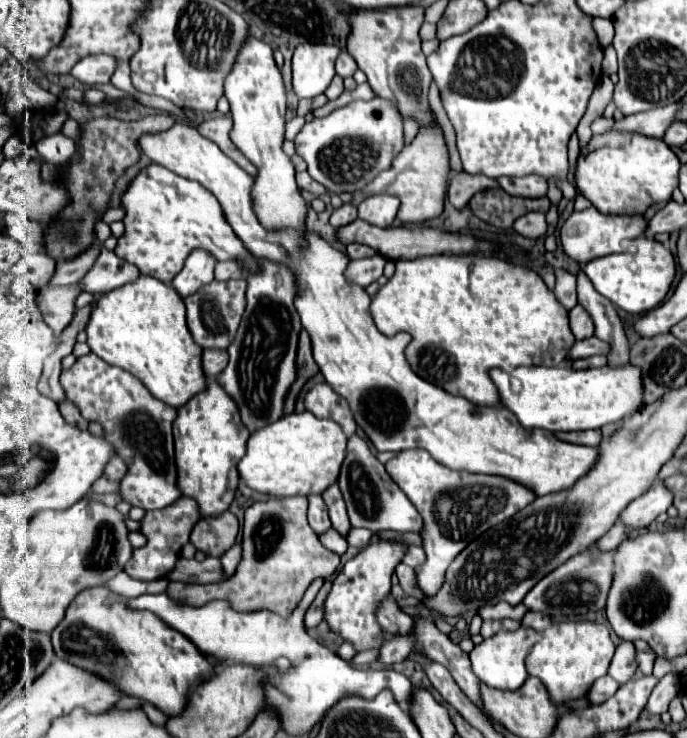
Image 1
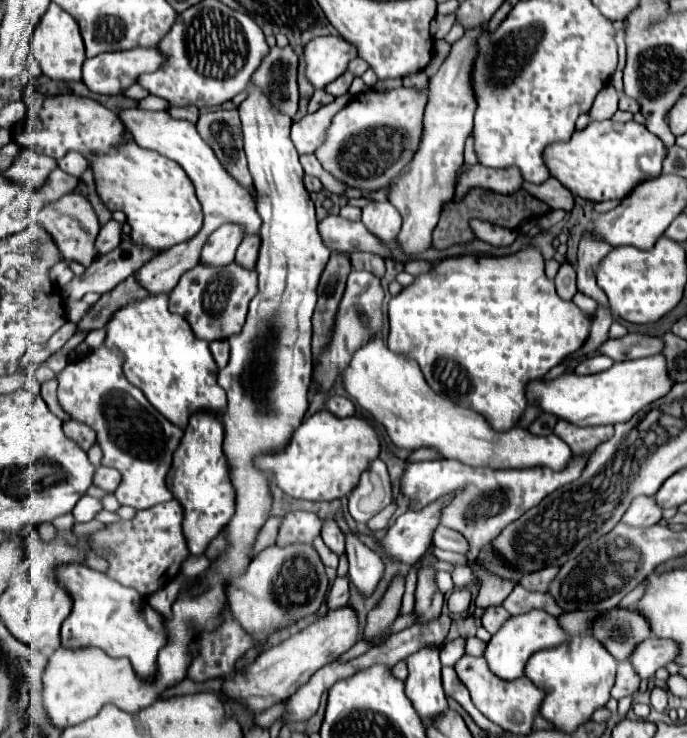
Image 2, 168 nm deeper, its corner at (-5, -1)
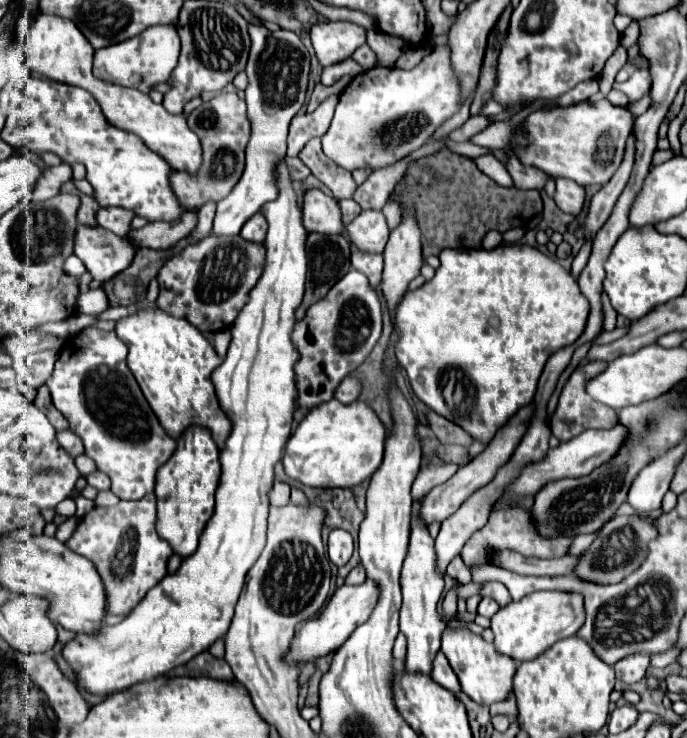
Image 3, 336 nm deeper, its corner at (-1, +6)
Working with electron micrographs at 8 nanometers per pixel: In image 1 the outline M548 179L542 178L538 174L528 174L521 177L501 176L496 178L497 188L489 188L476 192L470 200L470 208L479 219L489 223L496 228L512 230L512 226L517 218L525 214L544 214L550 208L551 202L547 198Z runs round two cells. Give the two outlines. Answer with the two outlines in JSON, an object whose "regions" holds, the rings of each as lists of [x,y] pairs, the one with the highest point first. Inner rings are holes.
{"regions":[[[[528,174],[521,177],[501,176],[496,178],[498,187],[501,187],[511,196],[522,196],[525,198],[542,198],[548,193],[548,179],[538,174]]],[[[497,187],[476,192],[469,205],[479,219],[496,228],[509,231],[520,216],[547,213],[551,202],[547,196],[542,198],[511,196],[501,187]]]]}

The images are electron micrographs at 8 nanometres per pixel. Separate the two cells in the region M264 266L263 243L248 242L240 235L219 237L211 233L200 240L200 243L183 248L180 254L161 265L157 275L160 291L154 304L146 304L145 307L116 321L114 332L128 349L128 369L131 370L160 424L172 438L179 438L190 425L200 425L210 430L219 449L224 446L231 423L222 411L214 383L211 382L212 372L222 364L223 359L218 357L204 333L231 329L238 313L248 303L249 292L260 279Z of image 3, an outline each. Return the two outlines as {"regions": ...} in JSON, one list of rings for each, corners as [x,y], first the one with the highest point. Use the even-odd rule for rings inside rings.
{"regions":[[[[211,233],[200,240],[200,243],[183,248],[180,254],[161,265],[157,275],[160,291],[154,305],[176,318],[188,320],[202,333],[215,333],[231,329],[238,313],[248,303],[249,292],[260,279],[264,266],[265,248],[263,243],[248,242],[243,240],[240,235],[219,237]]],[[[146,304],[121,318],[115,326],[116,336],[128,349],[128,369],[166,433],[177,439],[190,425],[204,426],[222,449],[231,423],[222,411],[211,382],[212,372],[223,362],[211,341],[188,320],[176,318],[154,304]]]]}

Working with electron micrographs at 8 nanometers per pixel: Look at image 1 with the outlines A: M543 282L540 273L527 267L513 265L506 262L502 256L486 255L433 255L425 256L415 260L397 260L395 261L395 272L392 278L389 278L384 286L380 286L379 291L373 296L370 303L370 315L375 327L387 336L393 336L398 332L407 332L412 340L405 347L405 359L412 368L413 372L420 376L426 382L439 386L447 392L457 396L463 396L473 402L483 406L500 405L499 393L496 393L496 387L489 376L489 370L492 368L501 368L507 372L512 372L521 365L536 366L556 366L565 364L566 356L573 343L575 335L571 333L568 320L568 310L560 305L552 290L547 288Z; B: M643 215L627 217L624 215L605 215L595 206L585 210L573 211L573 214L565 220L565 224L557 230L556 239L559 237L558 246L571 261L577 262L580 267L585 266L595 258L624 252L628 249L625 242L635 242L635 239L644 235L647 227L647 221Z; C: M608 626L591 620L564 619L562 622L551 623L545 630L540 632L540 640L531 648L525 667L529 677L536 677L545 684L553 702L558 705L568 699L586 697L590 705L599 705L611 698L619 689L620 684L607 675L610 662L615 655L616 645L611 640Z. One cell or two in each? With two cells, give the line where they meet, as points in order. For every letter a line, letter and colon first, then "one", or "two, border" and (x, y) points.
A: one
B: one
C: two, border (606, 675), (599, 677), (587, 689), (585, 696)

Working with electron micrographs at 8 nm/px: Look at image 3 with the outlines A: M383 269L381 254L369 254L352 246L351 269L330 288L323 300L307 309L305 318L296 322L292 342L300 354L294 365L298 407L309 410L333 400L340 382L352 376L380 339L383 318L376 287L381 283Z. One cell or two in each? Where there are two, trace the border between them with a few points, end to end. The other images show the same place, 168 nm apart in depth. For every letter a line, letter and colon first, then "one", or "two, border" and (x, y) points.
A: two, border (351, 269), (357, 269), (375, 287)

